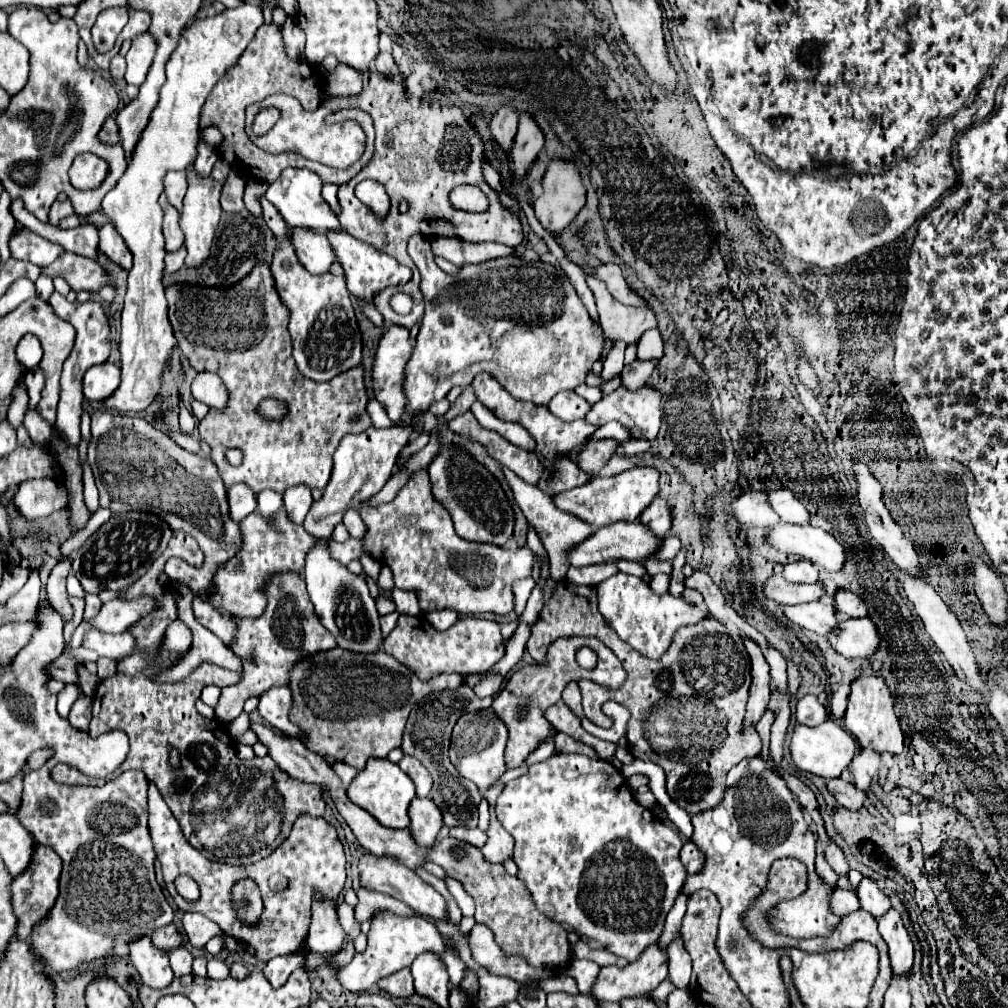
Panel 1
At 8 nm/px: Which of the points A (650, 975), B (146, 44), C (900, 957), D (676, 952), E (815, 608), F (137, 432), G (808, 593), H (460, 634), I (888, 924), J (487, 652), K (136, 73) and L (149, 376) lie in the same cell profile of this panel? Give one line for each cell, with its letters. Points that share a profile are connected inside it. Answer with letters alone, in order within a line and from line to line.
A
B K
C I
D
E
F
G
H J
L

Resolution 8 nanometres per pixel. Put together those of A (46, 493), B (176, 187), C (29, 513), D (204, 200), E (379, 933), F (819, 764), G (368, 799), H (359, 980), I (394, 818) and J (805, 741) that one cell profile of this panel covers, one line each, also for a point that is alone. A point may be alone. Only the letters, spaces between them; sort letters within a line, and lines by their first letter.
A C
B
D
E H
F J
G I

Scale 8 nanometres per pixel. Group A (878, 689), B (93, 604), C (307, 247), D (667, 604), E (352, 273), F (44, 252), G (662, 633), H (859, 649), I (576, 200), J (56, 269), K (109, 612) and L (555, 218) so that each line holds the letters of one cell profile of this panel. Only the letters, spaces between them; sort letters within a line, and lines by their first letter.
A
B
C
D G
E
F
H
I L
J
K

